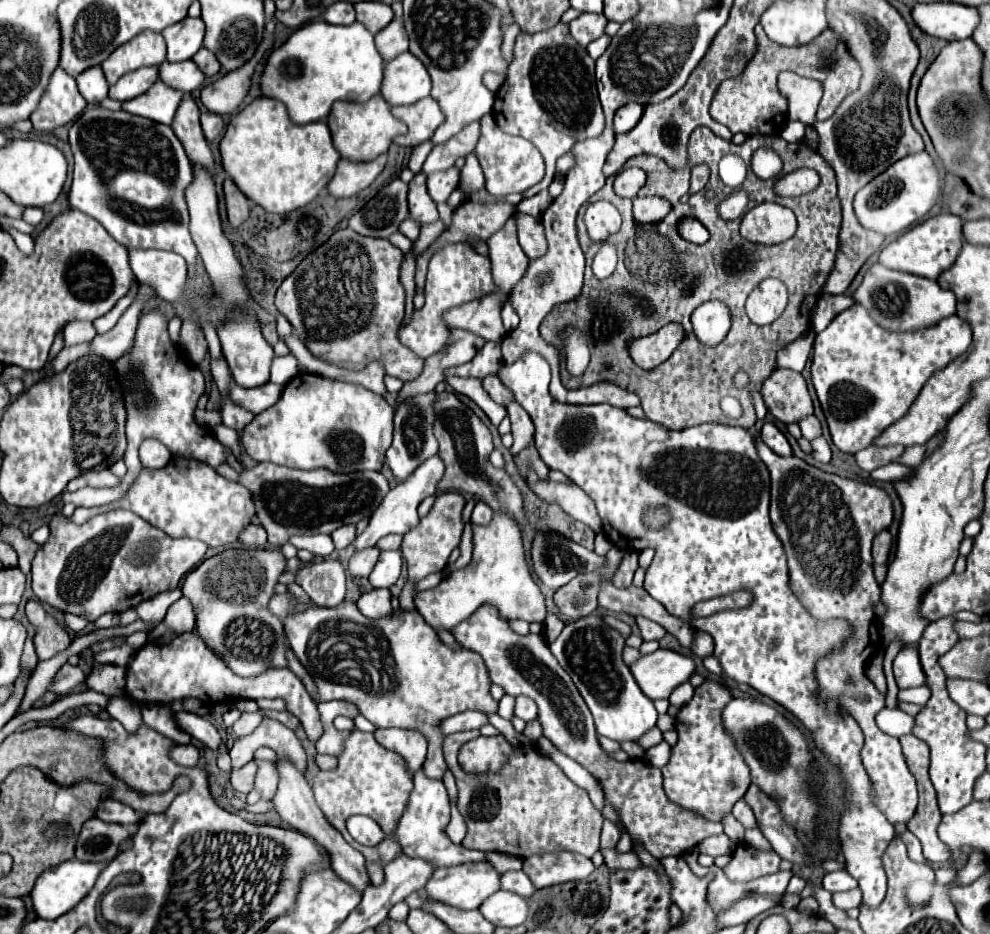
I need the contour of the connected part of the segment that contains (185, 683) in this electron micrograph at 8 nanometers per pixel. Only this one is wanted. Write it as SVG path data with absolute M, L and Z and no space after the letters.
M196 632L182 634L164 646L158 646L158 644L142 646L134 654L126 670L126 692L138 702L174 702L174 700L184 700L184 698L198 698L206 702L208 706L226 704L236 698L250 698L250 700L282 698L286 700L286 710L302 722L306 736L312 744L316 744L318 736L322 736L324 732L316 702L310 698L304 684L292 670L270 668L254 678L240 678L224 664L224 660L220 660L204 644L204 640Z

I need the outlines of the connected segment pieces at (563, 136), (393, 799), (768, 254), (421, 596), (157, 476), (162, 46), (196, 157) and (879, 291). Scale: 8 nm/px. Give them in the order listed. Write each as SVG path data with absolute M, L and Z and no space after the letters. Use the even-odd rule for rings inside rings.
M558 22L554 28L548 28L542 32L534 32L534 34L520 32L518 34L516 44L514 44L514 52L512 52L512 62L508 68L508 76L496 94L492 114L494 114L494 120L502 132L530 140L540 150L540 154L546 162L544 178L540 180L540 184L528 188L524 192L524 198L530 198L530 196L534 196L540 190L546 190L550 186L550 182L554 180L556 160L562 154L570 152L570 148L578 140L586 140L586 138L594 138L594 136L602 134L604 114L602 114L602 106L600 106L598 90L596 90L594 60L588 56L586 48L582 48L578 42L574 42L574 38L570 36L568 24Z
M352 730L350 738L344 744L342 756L338 758L338 768L332 772L318 772L318 776L312 782L312 788L314 788L316 802L320 810L326 814L326 818L330 820L330 824L346 838L350 846L360 850L366 856L366 860L372 862L380 860L382 866L386 866L402 852L400 844L392 838L392 832L396 828L400 814L406 808L406 800L412 790L412 776L408 774L404 760L398 754L382 748L374 740L374 734ZM354 814L364 814L376 820L376 824L382 828L386 838L376 846L358 844L346 830L346 820Z
M700 126L690 134L688 154L690 154L690 164L706 164L710 168L710 180L706 186L716 192L716 198L706 200L700 194L700 204L710 204L710 206L700 206L700 214L704 214L702 218L714 218L714 216L718 218L718 220L700 220L708 228L710 240L702 246L696 246L678 236L678 222L682 218L686 218L686 212L690 212L688 208L692 204L690 198L686 204L680 204L680 196L688 194L686 182L690 188L690 168L684 168L680 172L662 172L662 160L656 156L642 154L642 156L630 158L626 164L642 168L648 176L648 180L640 188L638 196L654 194L654 196L662 196L666 200L670 200L670 204L672 204L670 214L658 224L638 224L632 218L632 200L616 196L612 192L612 178L608 178L606 186L590 197L590 202L608 200L622 212L624 222L618 232L620 236L612 238L616 252L618 252L618 266L616 266L614 274L608 276L606 280L598 280L590 272L590 264L598 250L598 244L588 238L584 223L584 214L588 204L582 205L578 212L576 225L580 246L586 254L584 288L576 300L572 300L568 304L558 304L546 316L546 320L540 326L540 336L548 344L554 344L554 342L558 342L558 332L562 330L562 326L568 326L568 324L572 324L584 332L588 346L590 346L592 360L582 376L582 382L580 382L580 378L570 376L564 366L560 368L562 384L568 390L574 390L580 386L590 386L590 384L596 384L602 380L618 384L620 388L626 388L628 392L634 392L636 396L640 396L640 400L642 400L640 406L644 408L644 414L648 420L658 422L658 424L666 426L668 430L684 430L686 426L698 426L702 422L752 428L756 422L756 412L754 412L748 392L752 388L760 388L762 382L776 370L776 352L780 348L784 348L786 344L790 344L792 340L800 338L808 330L810 310L818 300L818 292L824 286L828 272L834 266L840 222L842 222L840 200L836 196L836 176L834 176L834 170L826 164L826 160L816 150L812 150L808 144L804 144L804 142L790 144L790 142L782 140L780 136L750 136L744 144L736 146L734 142L718 138L714 132L710 132L710 128ZM762 146L776 148L776 152L784 164L782 172L792 172L802 166L808 166L820 174L820 186L814 192L802 194L798 198L778 198L773 190L777 178L762 180L762 178L754 176L754 172L748 168L748 176L742 182L742 190L746 190L750 194L748 208L754 208L760 202L770 200L770 202L776 202L776 204L782 204L782 206L794 210L794 214L798 218L798 232L790 240L776 244L776 246L758 246L758 244L742 240L740 232L738 232L740 218L722 220L718 214L718 202L722 202L726 198L724 194L732 192L728 186L722 184L722 180L718 176L720 158L726 154L738 154L750 166L750 158L754 154L754 150L758 150ZM692 272L706 272L706 280L702 280L694 288L692 294L684 296L682 294L684 288L694 278ZM764 278L778 278L786 284L788 306L786 306L784 314L778 320L774 320L772 324L756 326L748 320L748 316L744 312L744 302L746 302L750 290ZM626 292L638 292L642 298L650 300L650 304L654 306L654 314L646 316L640 310L636 312L636 304L626 296ZM706 300L722 300L732 310L732 318L736 320L736 328L730 328L728 336L718 346L720 350L726 348L726 352L718 354L718 358L710 366L710 372L702 370L702 358L708 348L702 346L694 338L692 326L690 326L690 312L694 312ZM670 322L676 322L684 328L684 338L682 338L680 346L674 350L674 354L666 362L656 366L654 370L642 370L640 366L636 366L628 354L628 340L634 336L652 334ZM738 370L748 372L750 382L748 382L746 390L738 390L734 386L732 378ZM724 396L734 396L740 400L744 412L738 420L726 418L722 414L720 400Z
M496 512L488 526L474 526L474 556L470 564L458 572L452 572L446 582L440 582L436 588L416 592L414 604L434 632L452 632L454 626L468 620L482 604L496 608L502 620L544 622L546 618L544 594L532 580L520 530L512 518L502 512Z
M172 456L170 462L160 470L144 468L138 474L138 480L130 486L130 492L116 500L114 504L106 504L102 508L76 508L72 522L82 524L88 518L108 512L108 510L130 510L160 528L172 538L194 538L202 540L208 546L232 546L238 542L240 532L250 524L254 512L254 500L248 488L242 488L238 482L230 482L220 476L208 464L200 460L186 460L180 456Z
M142 32L134 40L118 46L106 62L102 70L106 74L108 84L116 84L120 76L142 68L142 66L158 66L166 60L166 42L160 32Z
M190 94L182 98L182 104L178 106L178 112L172 122L172 130L184 144L190 162L194 162L214 174L212 152L210 152L210 146L200 128L200 110Z
M880 264L868 268L862 284L852 294L852 298L856 304L862 304L870 312L872 320L878 326L888 328L890 332L910 332L910 330L930 328L938 324L944 316L956 314L956 296L950 290L940 288L936 280L888 270Z

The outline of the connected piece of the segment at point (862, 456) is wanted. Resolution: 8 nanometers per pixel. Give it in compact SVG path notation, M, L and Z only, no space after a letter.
M868 446L864 450L860 450L856 454L856 460L858 460L858 466L862 470L876 470L880 466L886 466L890 462L894 462L894 456L902 456L902 452L906 450L906 446Z

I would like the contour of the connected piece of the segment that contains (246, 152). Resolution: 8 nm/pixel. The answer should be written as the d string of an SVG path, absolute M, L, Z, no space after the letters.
M256 98L230 120L220 140L220 156L240 192L274 214L288 214L312 202L330 182L340 160L326 122L298 126L288 118L286 106L272 98Z

